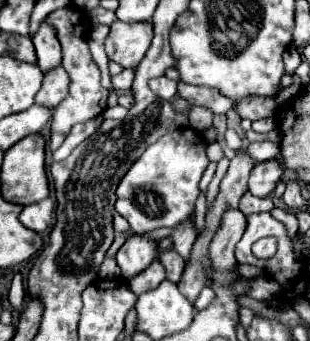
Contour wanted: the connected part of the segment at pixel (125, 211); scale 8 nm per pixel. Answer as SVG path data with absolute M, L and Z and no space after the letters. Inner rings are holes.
M192 127L166 133L154 145L150 145L122 177L116 189L116 211L130 223L130 229L136 233L158 227L176 227L194 211L196 187L208 163L206 141L202 135L196 135Z

